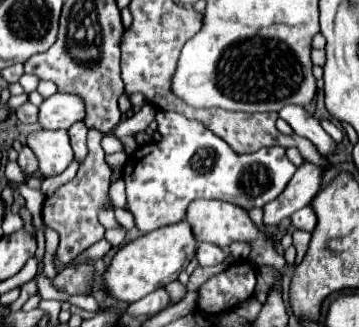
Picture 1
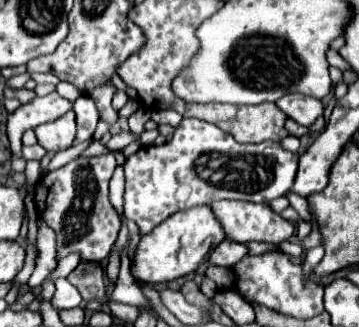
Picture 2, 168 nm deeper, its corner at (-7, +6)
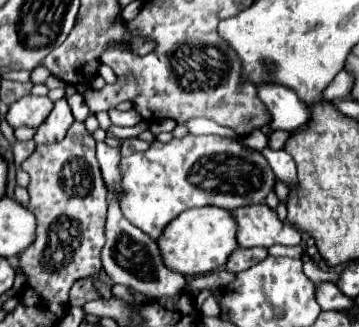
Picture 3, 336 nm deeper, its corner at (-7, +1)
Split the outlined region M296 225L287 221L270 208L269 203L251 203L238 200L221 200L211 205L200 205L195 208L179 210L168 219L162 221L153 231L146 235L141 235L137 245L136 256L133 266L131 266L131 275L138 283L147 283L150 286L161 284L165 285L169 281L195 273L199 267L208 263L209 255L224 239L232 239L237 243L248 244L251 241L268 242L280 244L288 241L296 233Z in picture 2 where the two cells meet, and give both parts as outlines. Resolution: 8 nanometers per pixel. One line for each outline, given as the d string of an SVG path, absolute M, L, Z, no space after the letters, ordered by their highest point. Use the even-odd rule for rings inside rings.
M221 200L211 204L214 214L219 219L227 239L248 244L251 241L280 244L288 241L296 233L296 225L287 221L270 208L269 203L251 203L238 200Z
M211 205L179 210L150 233L141 235L131 275L140 284L165 285L169 281L195 273L199 267L206 265L211 252L224 239L227 239L226 233Z

